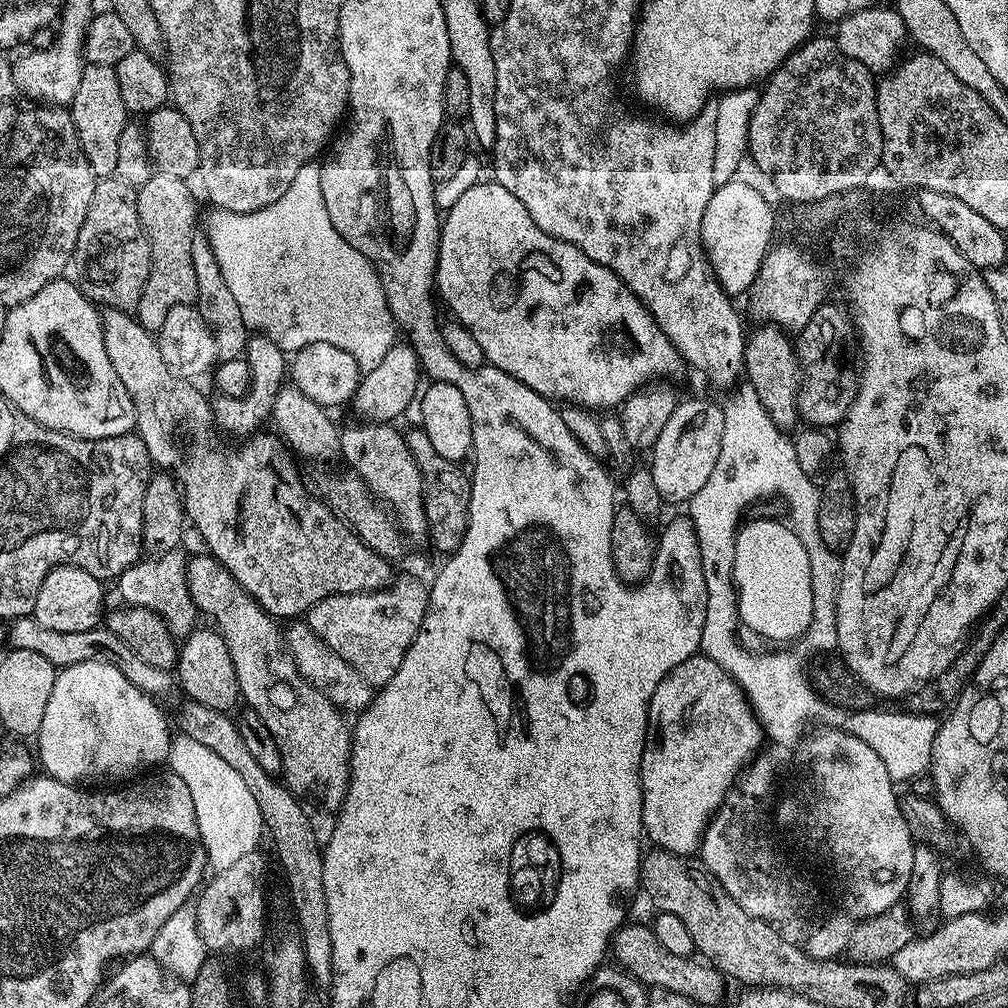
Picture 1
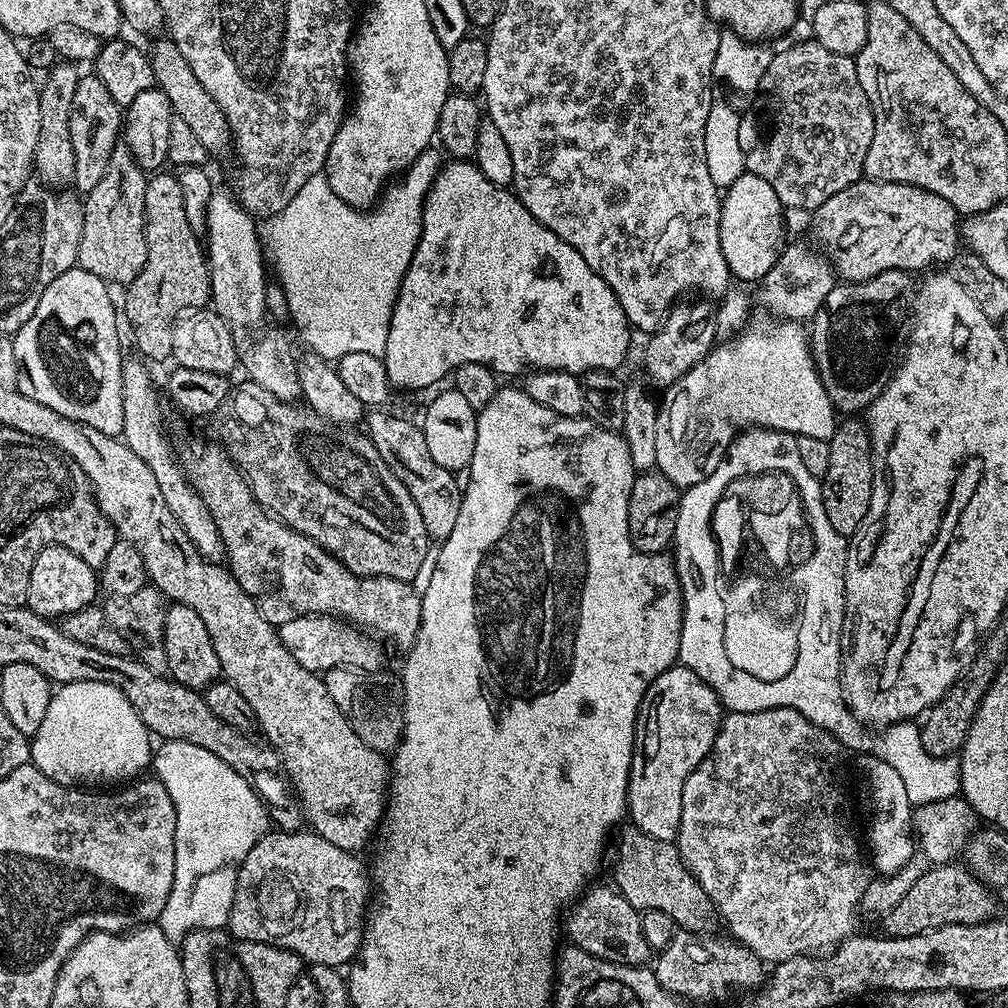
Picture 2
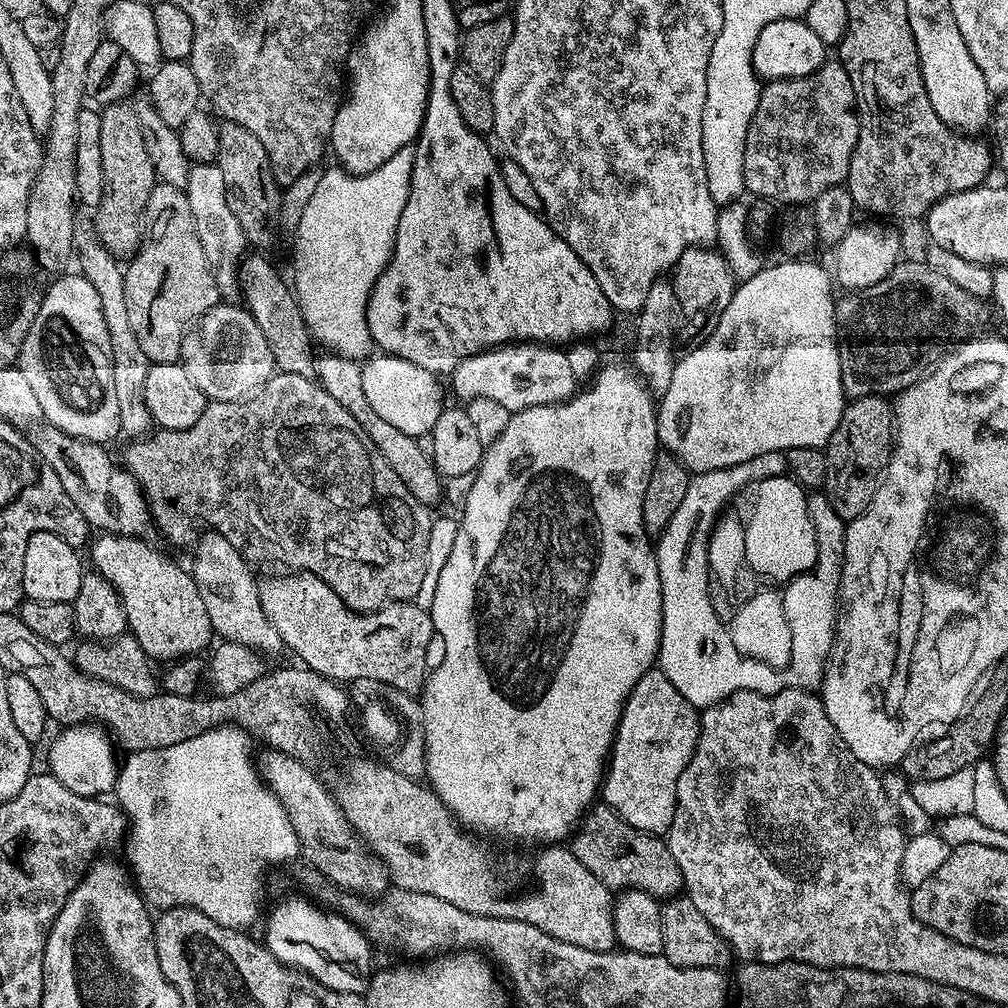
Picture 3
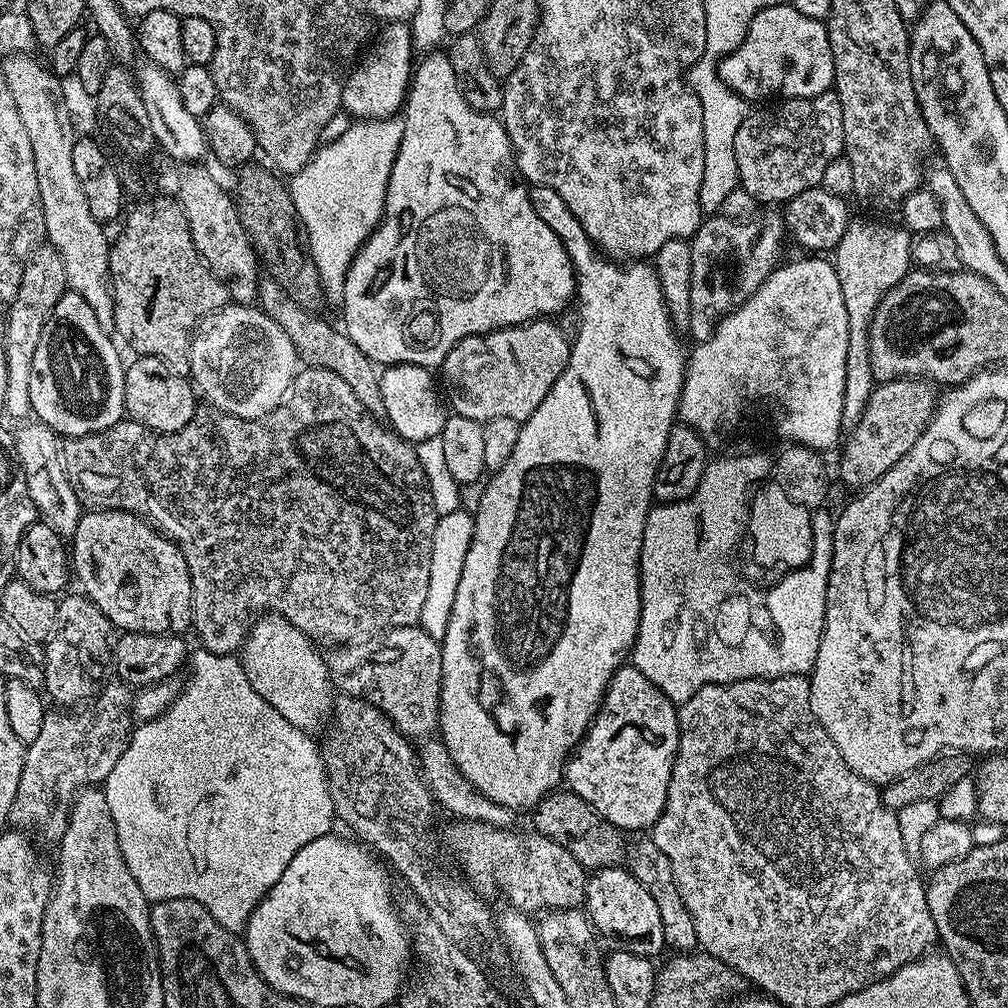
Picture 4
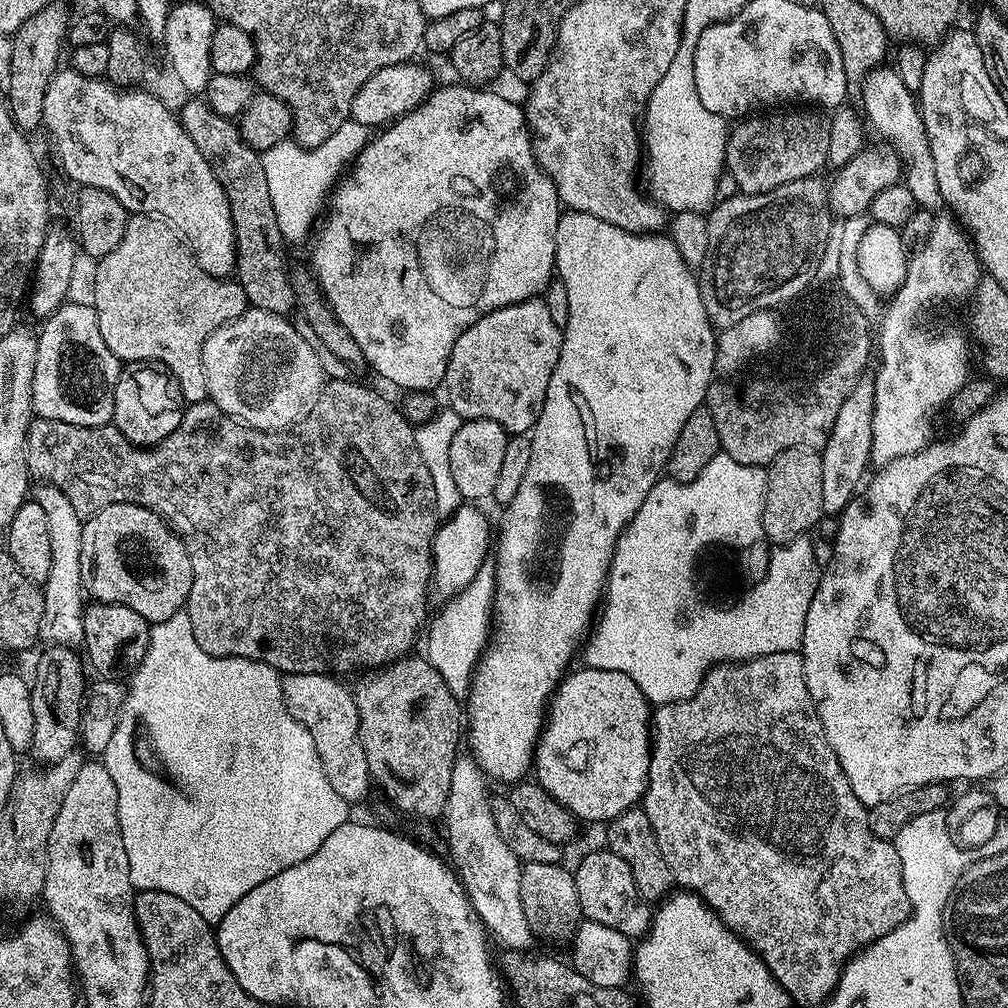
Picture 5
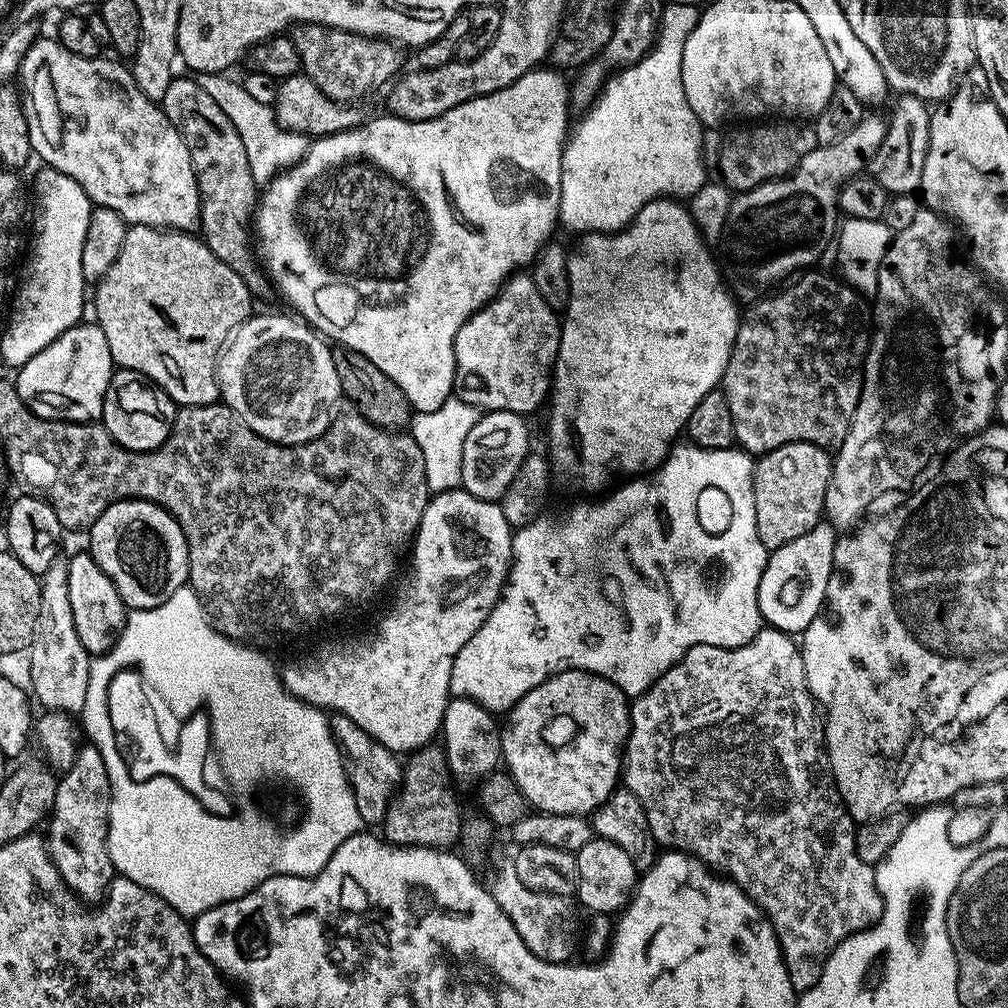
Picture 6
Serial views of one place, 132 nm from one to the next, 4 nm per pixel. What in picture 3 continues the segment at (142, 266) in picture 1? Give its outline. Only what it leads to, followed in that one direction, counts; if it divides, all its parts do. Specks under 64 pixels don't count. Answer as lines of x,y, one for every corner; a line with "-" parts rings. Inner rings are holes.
131,103
109,104
100,112
102,122
102,178
104,193
102,202
94,209
94,231
101,244
117,258
128,258
140,247
142,217
146,202
150,202
150,190
158,183
156,167
150,162
142,138
142,125

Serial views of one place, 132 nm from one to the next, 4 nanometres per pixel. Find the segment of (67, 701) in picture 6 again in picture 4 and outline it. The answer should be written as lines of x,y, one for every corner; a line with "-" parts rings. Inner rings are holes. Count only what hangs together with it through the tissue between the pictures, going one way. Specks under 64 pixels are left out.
31,422
14,436
14,455
19,471
24,474
24,486
31,507
40,511
39,519
63,538
71,538
78,530
82,501
64,469
64,454
57,433
39,422

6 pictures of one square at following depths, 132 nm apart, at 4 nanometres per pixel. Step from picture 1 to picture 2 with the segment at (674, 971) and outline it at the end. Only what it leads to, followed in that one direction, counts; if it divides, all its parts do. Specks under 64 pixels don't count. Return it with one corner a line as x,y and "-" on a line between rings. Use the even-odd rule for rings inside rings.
592,886
575,901
566,912
566,936
569,936
575,947
594,954
615,964
635,964
644,966
649,963
650,949
646,938
642,938
641,913
636,911
626,898
616,891
615,887
596,888

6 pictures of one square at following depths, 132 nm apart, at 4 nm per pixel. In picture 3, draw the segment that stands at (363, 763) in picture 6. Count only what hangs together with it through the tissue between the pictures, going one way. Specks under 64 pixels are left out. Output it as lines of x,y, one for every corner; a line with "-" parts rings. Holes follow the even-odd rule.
208,530
199,537
195,545
196,568
194,575
196,585
200,588
202,598
206,602
206,614
210,614
213,633
225,641
246,645
254,651
271,658
279,649
285,647
278,630
266,618
266,610
262,610
258,576
255,576
253,565
245,560
244,555
226,538

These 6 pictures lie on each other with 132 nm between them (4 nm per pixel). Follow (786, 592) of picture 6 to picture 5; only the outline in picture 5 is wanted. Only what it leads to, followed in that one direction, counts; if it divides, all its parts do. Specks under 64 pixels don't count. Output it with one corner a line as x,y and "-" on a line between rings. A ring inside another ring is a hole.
868,376
860,378
851,391
834,422
826,446
820,450
822,462
822,506
825,515
839,515
855,497
855,492
871,461
873,440
873,408
875,381

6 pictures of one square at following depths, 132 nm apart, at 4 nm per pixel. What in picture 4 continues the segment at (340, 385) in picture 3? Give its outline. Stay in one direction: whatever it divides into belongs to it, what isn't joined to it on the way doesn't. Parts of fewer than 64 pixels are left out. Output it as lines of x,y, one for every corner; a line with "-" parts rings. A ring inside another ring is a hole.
271,278
261,279
256,291
255,303
261,312
266,313
274,322
278,322
278,326
282,326
282,330
286,330
286,334
290,334
290,342
294,342
297,357
307,367
325,368
332,371
333,374
338,374
338,378
342,378
342,382
346,382
346,386
350,386
350,390
354,390
358,402
362,402
362,406
366,406
366,410
370,410
374,419
381,422
387,421
380,385
381,373
378,371
377,365
373,364
370,358
366,358
366,354
362,354
362,350
358,350
358,346
354,346
354,342
348,337
347,332
341,330
337,325
336,329
334,325
327,324
322,318
323,315
300,308
298,302
294,302
294,298
290,298
290,294
286,294
286,290
282,290
282,286
278,286
278,282
274,282

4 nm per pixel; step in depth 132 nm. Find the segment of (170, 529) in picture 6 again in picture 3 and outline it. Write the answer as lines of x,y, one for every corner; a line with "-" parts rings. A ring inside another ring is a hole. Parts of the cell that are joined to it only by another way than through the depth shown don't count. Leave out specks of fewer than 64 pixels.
100,534
97,537
97,540
95,537
90,544
91,567
107,578
120,595
128,619
128,632
135,636
146,655
156,662
171,662
181,660
184,656
203,653
203,648
208,643
213,643
214,633
210,614
206,614
206,602
202,598
199,586
196,585
195,575
191,571
183,572
170,557
163,556
154,545
147,544
147,539
115,534

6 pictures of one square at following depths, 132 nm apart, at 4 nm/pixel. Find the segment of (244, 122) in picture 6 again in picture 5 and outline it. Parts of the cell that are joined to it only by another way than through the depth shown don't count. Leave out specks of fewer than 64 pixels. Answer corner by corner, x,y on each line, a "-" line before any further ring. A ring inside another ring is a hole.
349,118
342,126
338,126
338,130
334,130
334,134
330,134
330,138
326,138
326,142
318,146
304,148
295,142
285,142
275,144
262,153
260,161
262,170
266,170
266,187
270,190
274,218
278,222
278,230
285,238
297,236
304,240
308,231
310,236
316,215
322,212
342,173
369,142
370,128

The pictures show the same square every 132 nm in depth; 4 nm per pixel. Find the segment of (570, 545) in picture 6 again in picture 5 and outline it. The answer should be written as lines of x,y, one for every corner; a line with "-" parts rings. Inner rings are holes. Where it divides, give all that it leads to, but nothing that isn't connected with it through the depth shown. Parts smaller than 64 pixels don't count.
723,454
710,458
710,462
706,462
706,467
702,469
702,474
685,484
671,478
657,480
646,502
642,502
642,510
634,514
634,518
624,527
624,532
618,538
608,567
608,583
604,586
602,607
582,648
583,663
598,670
618,670
618,674
634,678
638,690
642,690
649,705
659,706
693,696
699,690
700,683
704,681
705,674
717,664
743,662
766,654
797,651
804,642
806,614
818,583
818,572
815,572
816,560
808,552
788,552
792,550
784,546
770,547
768,535
762,526
767,485
768,473
764,468
742,466
742,462
734,462
734,458
-
484,578
472,581
462,598
453,599
440,612
436,620
436,629
428,636
426,659
438,670
442,682
457,698
463,697
472,686
472,674
480,662
480,653
484,651
490,639
490,609
494,604
494,588

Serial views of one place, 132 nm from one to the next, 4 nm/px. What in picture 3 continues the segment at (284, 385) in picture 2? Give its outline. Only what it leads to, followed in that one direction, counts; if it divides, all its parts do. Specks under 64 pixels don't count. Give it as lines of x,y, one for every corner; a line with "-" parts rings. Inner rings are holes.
214,162
195,163
188,171
185,192
190,204
190,212
194,215
202,250
205,251
206,262
209,263
211,273
214,274
220,295
226,300
237,299
241,293
239,267
241,259
247,253
248,243
238,218
235,218
233,210
226,202
226,188
220,166

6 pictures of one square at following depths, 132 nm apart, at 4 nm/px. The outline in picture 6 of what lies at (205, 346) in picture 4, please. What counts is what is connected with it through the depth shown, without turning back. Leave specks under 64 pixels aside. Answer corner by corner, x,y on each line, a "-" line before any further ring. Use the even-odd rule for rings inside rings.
253,314
242,321
216,358
216,381
220,387
220,400
239,416
247,428
254,430
256,436
266,438
271,444
305,444
318,438
333,419
332,407
342,400
332,348
309,325
292,314

